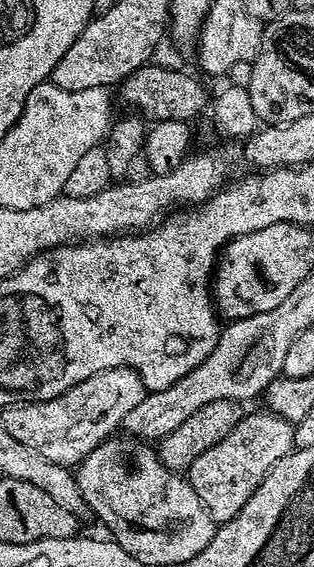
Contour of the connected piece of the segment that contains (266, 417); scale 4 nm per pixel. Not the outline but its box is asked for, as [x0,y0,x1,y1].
[185,409,296,525]

